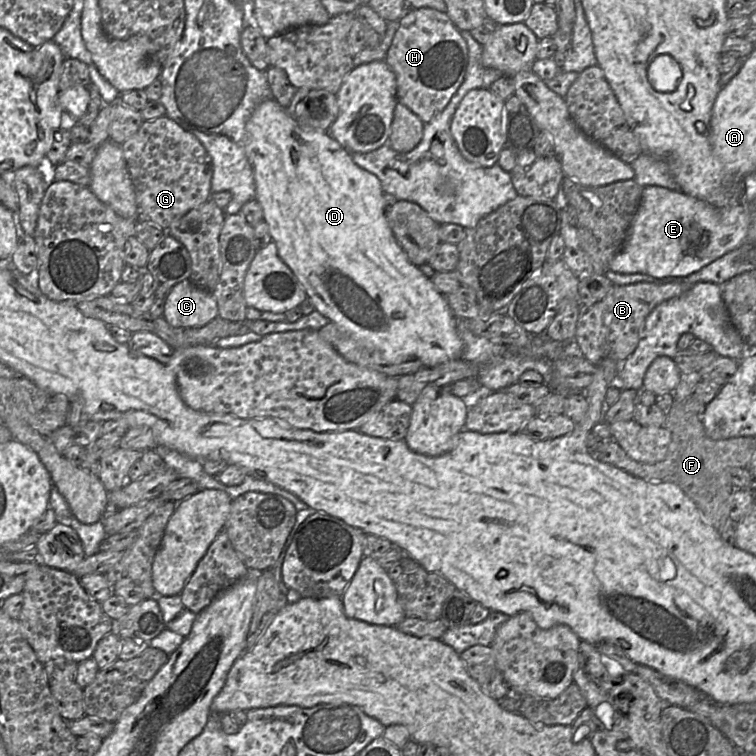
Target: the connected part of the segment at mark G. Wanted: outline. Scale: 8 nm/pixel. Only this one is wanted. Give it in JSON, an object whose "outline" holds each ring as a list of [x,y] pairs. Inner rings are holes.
{"outline":[[[166,115],[143,121],[121,147],[135,190],[136,221],[153,223],[165,231],[188,211],[210,199],[211,157],[193,134]]]}

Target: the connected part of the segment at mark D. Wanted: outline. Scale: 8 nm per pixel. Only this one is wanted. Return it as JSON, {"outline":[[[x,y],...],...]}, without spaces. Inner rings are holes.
{"outline":[[[274,98],[267,99],[256,107],[246,123],[245,130],[245,149],[253,169],[256,185],[254,199],[262,207],[263,219],[269,227],[269,232],[276,244],[279,257],[297,277],[315,309],[354,338],[364,344],[370,344],[390,363],[418,359],[422,363],[422,367],[431,368],[461,358],[463,342],[457,331],[458,319],[452,313],[445,295],[438,291],[430,278],[425,276],[418,266],[409,261],[394,237],[385,215],[384,192],[379,179],[356,165],[352,160],[351,152],[342,147],[328,132],[302,130],[288,115],[286,108],[279,105]]]}

